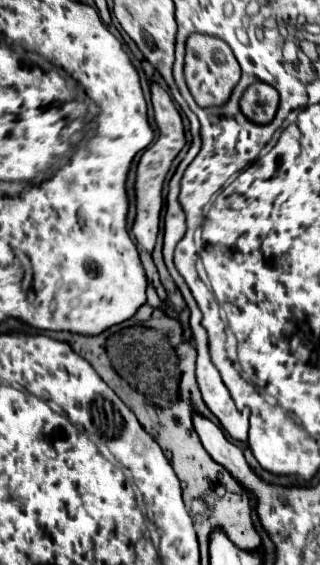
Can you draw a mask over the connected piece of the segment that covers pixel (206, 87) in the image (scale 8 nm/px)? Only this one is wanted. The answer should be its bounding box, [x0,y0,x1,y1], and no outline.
[184,33,240,107]

